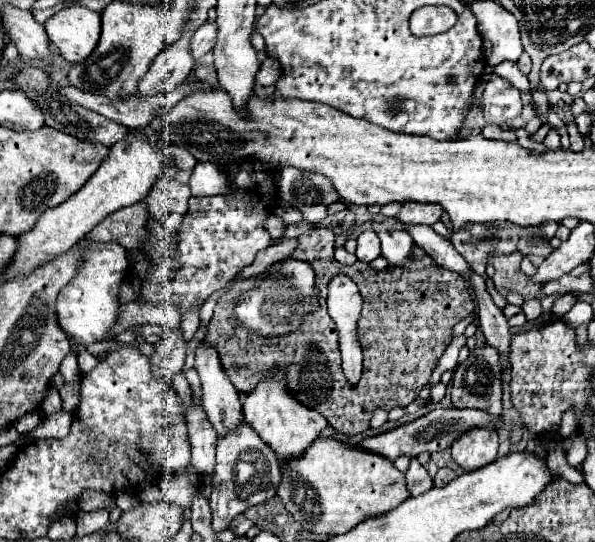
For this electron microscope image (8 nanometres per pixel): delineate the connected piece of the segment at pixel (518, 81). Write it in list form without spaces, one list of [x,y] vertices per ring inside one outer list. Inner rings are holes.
[[[500,63],[498,67],[494,67],[494,71],[496,71],[500,77],[508,79],[508,81],[510,81],[514,87],[518,87],[520,91],[528,91],[528,89],[530,89],[528,77],[518,71],[516,63]]]

